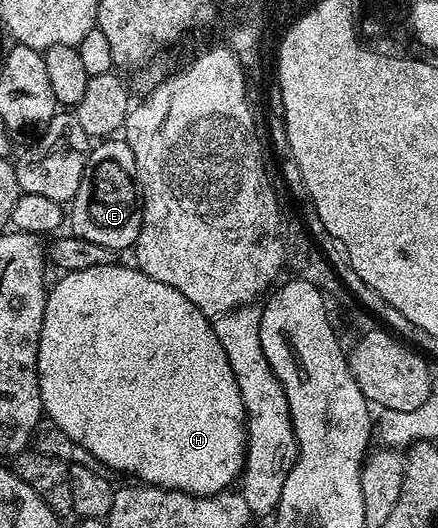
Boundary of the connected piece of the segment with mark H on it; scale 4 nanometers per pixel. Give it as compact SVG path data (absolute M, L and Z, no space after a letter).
M131 264L99 265L86 267L86 271L64 273L58 283L47 290L44 299L44 318L42 319L42 335L38 343L38 387L40 398L44 404L47 420L58 423L74 443L86 447L94 459L98 459L109 470L117 469L120 473L129 473L129 478L146 485L161 485L164 489L177 489L183 493L192 493L195 497L214 497L229 488L232 480L241 476L244 467L244 450L246 448L246 426L244 424L244 404L238 391L238 383L234 379L234 371L230 371L230 363L226 359L226 351L222 351L222 343L218 343L218 335L212 330L212 321L182 291L174 291L174 287L166 287L166 283L158 283L158 279L150 279L141 269Z

